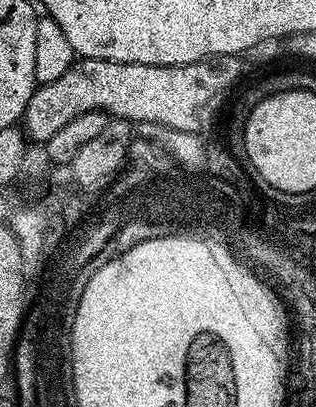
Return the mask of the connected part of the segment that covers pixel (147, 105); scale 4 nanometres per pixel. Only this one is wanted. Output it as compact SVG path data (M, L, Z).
M216 56L208 60L197 60L191 64L177 64L176 66L148 66L147 64L125 64L124 62L112 62L111 60L83 60L75 59L75 62L67 72L56 82L38 84L35 87L32 98L24 110L20 121L25 135L38 146L45 145L56 130L72 122L85 112L104 112L111 117L138 124L159 124L163 130L176 132L193 132L198 128L197 124L202 120L202 111L221 94L225 88L230 88L238 80L242 72L241 59L238 56Z

